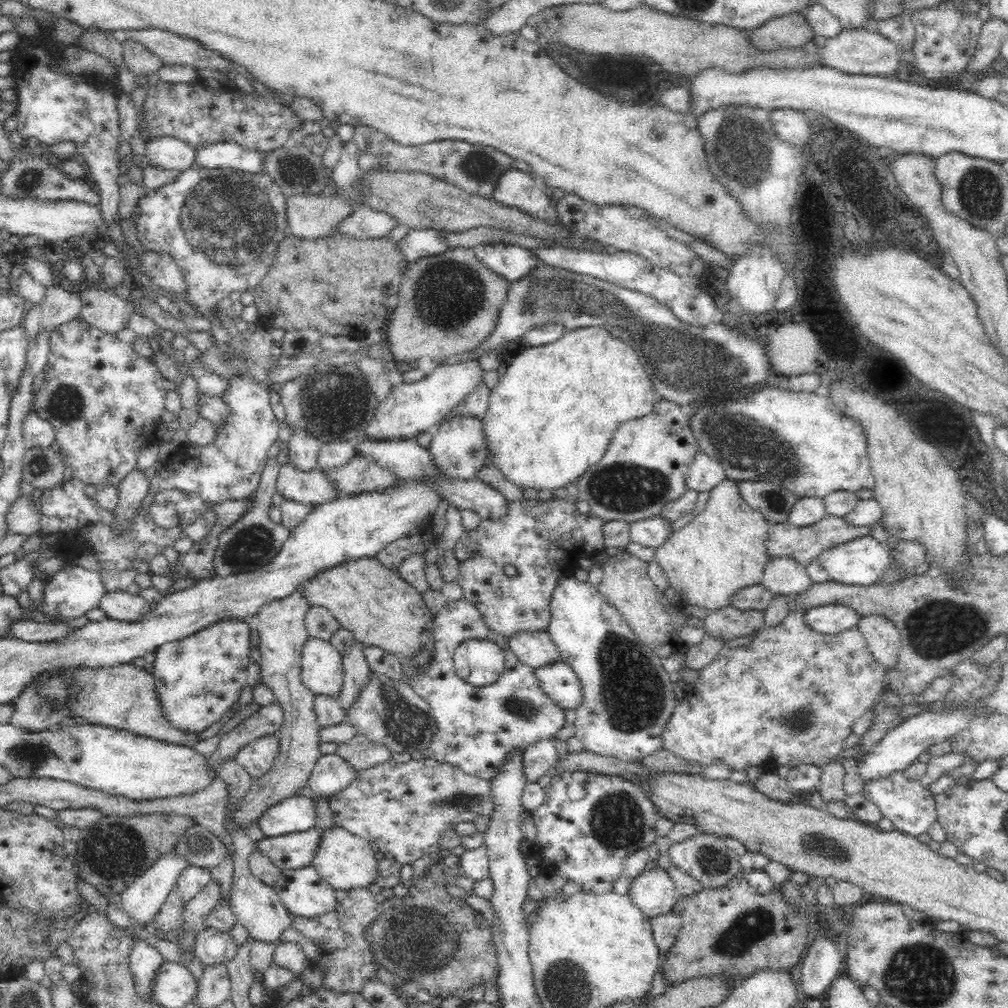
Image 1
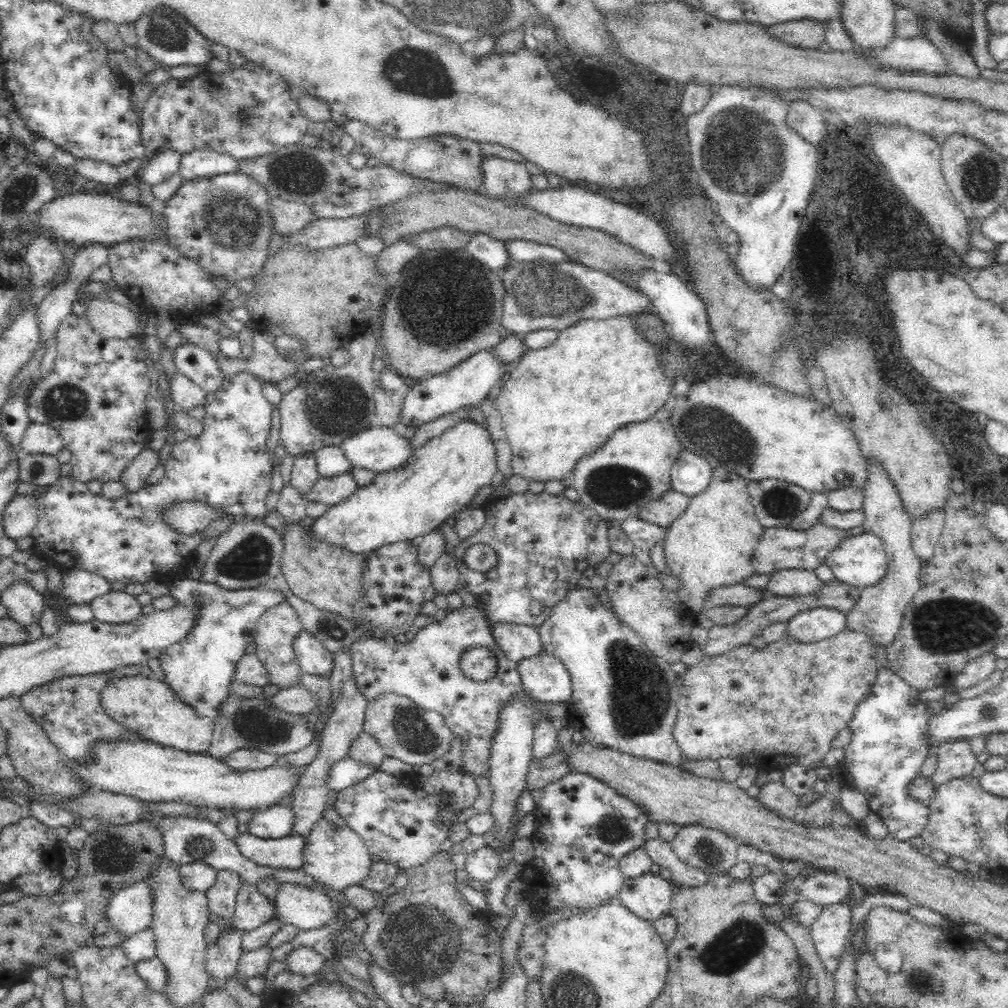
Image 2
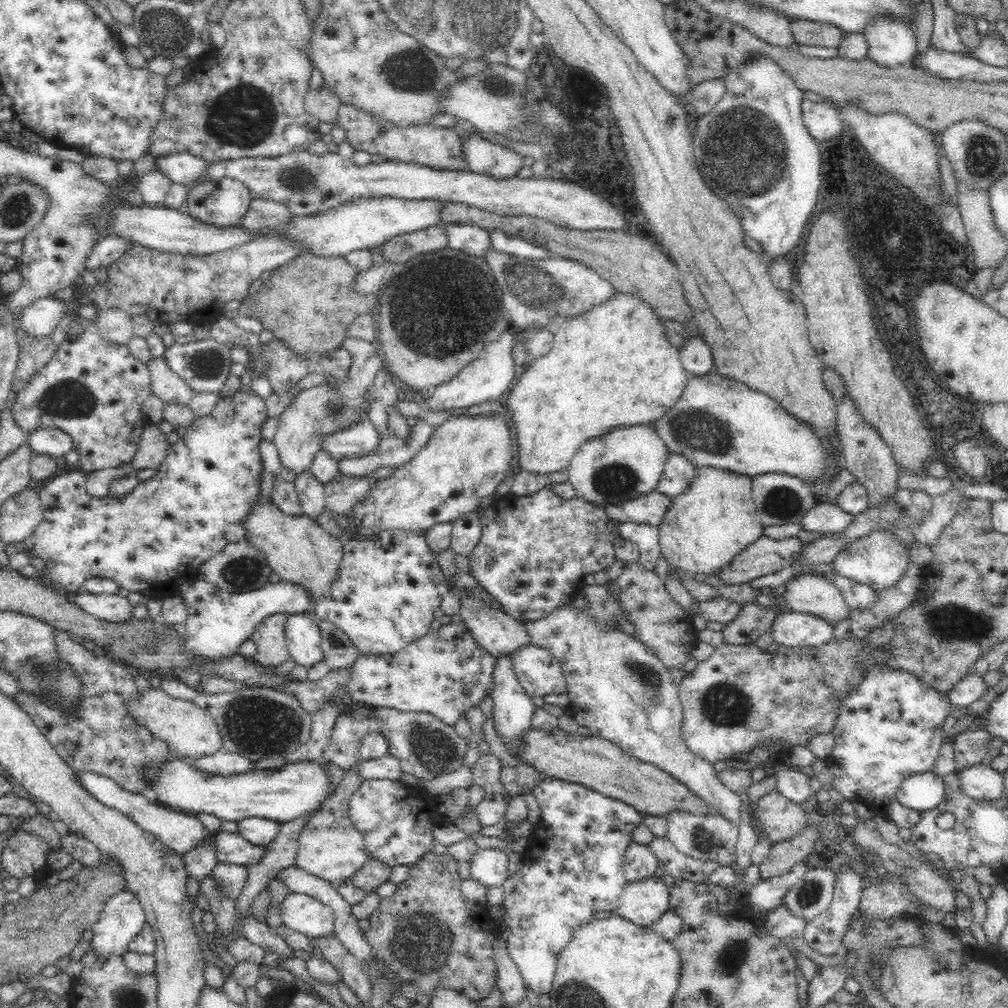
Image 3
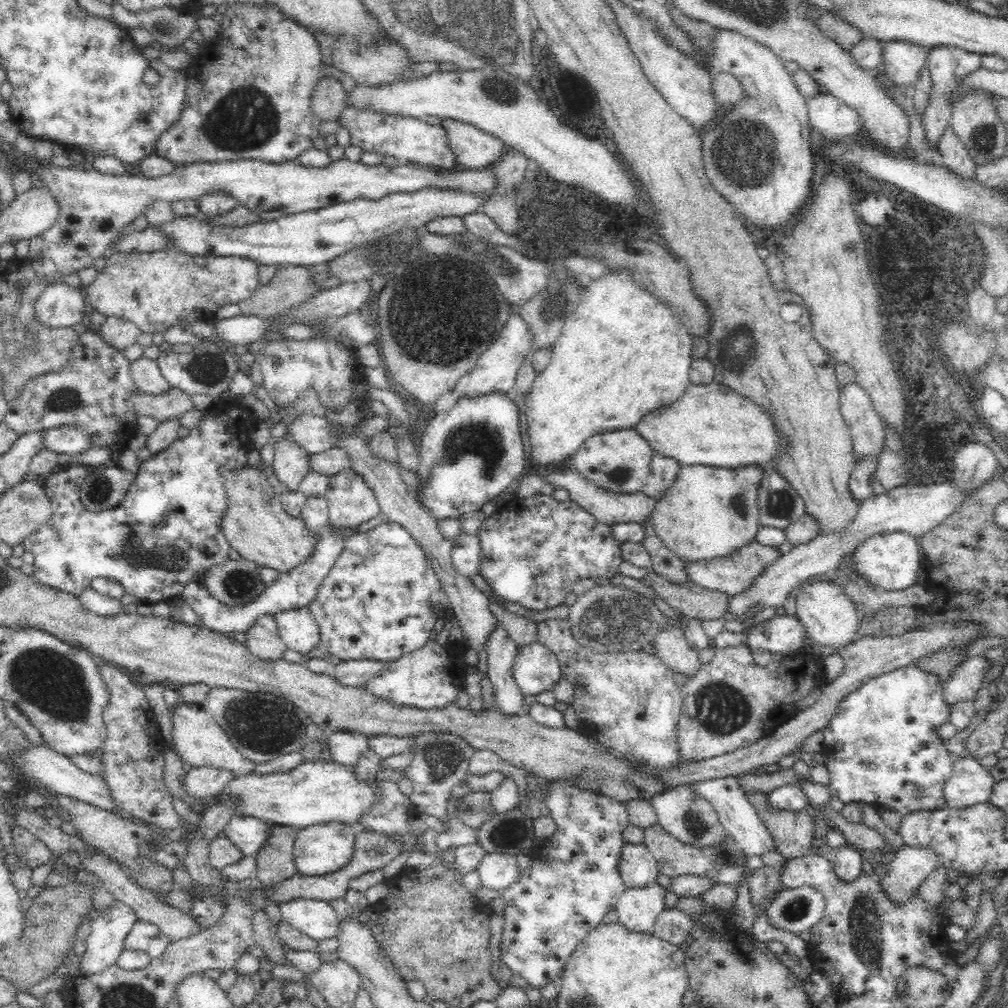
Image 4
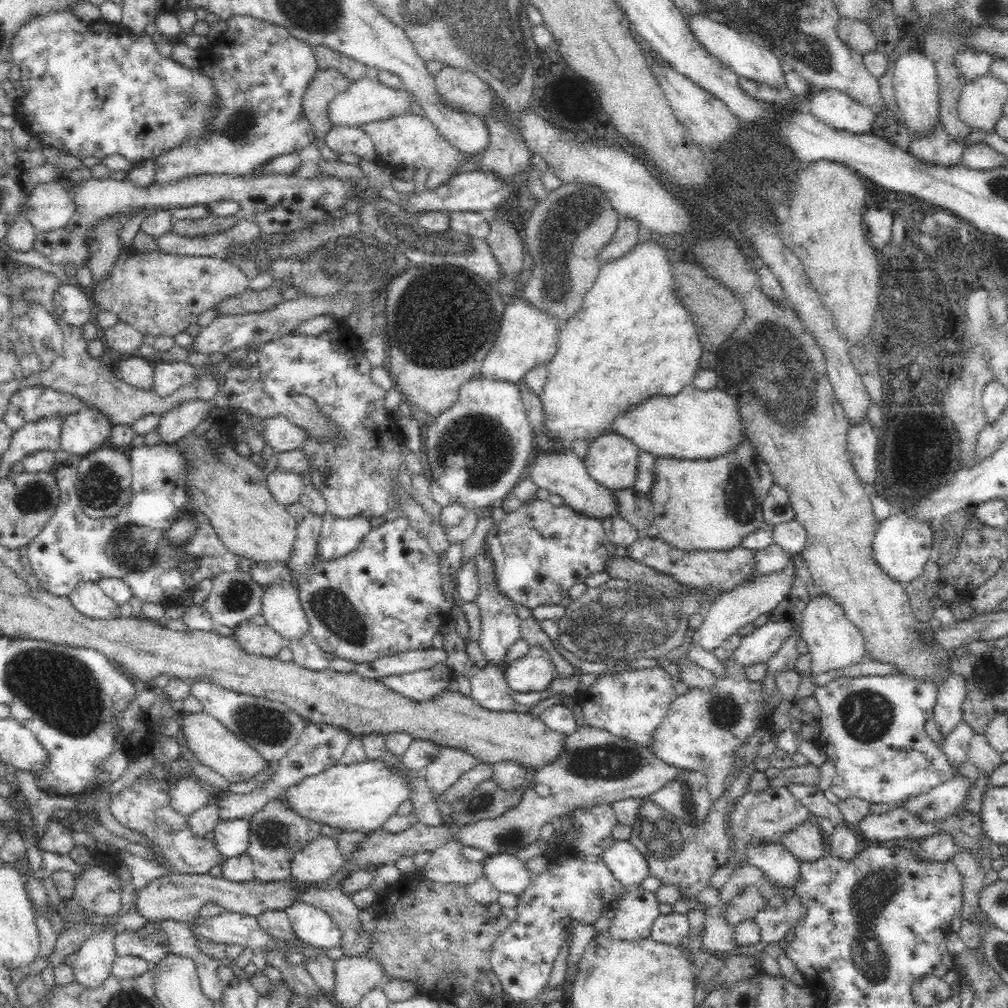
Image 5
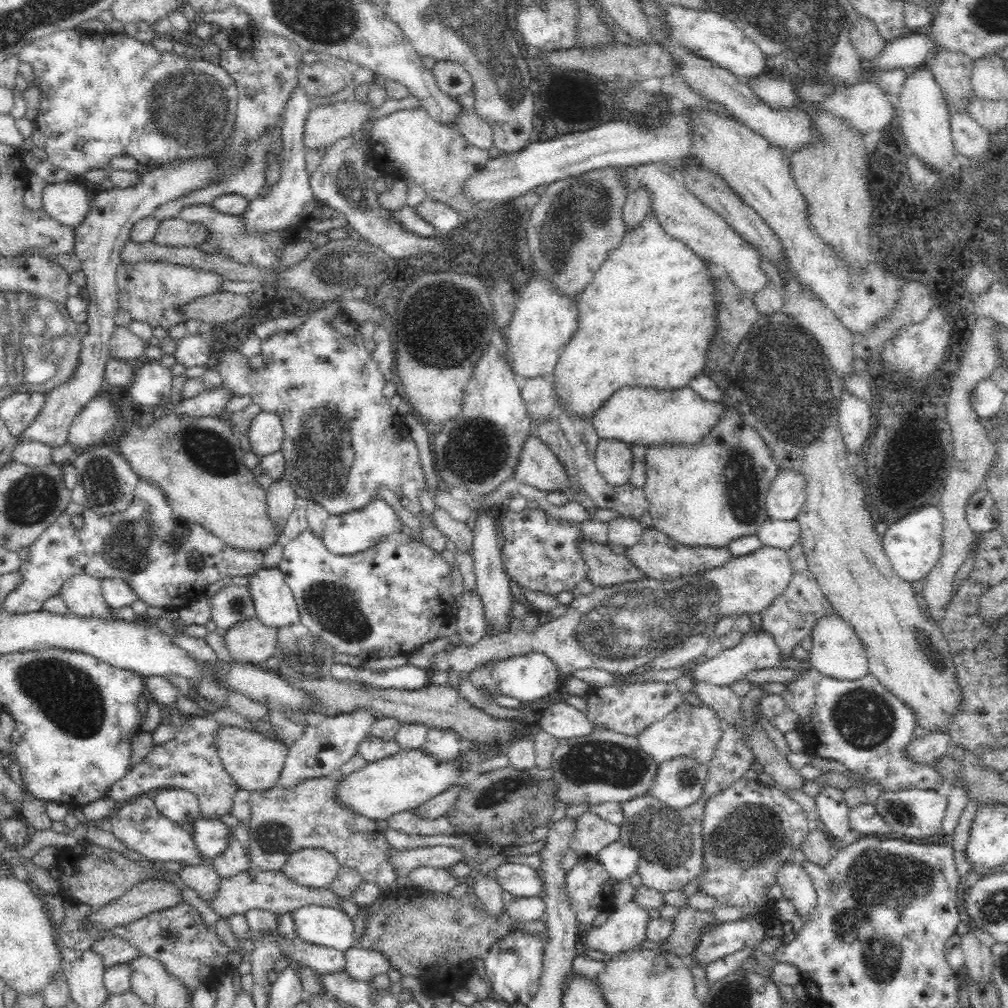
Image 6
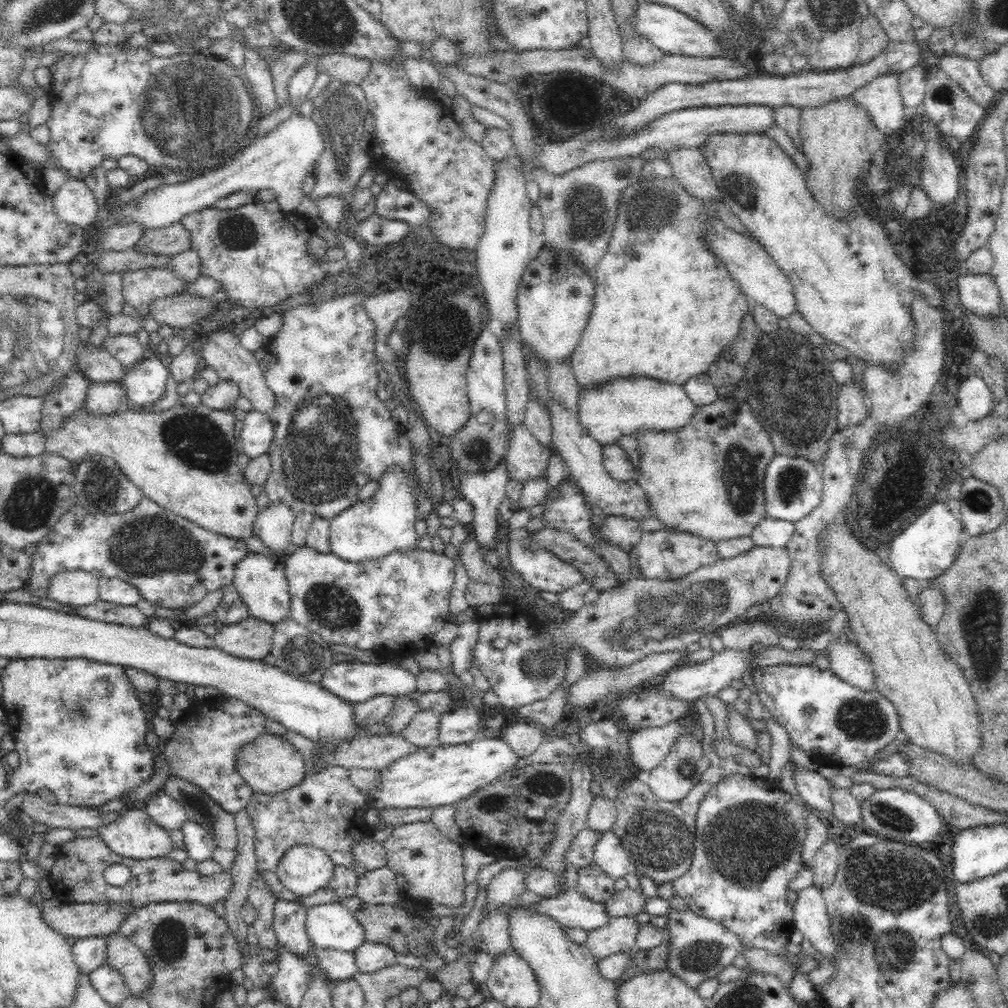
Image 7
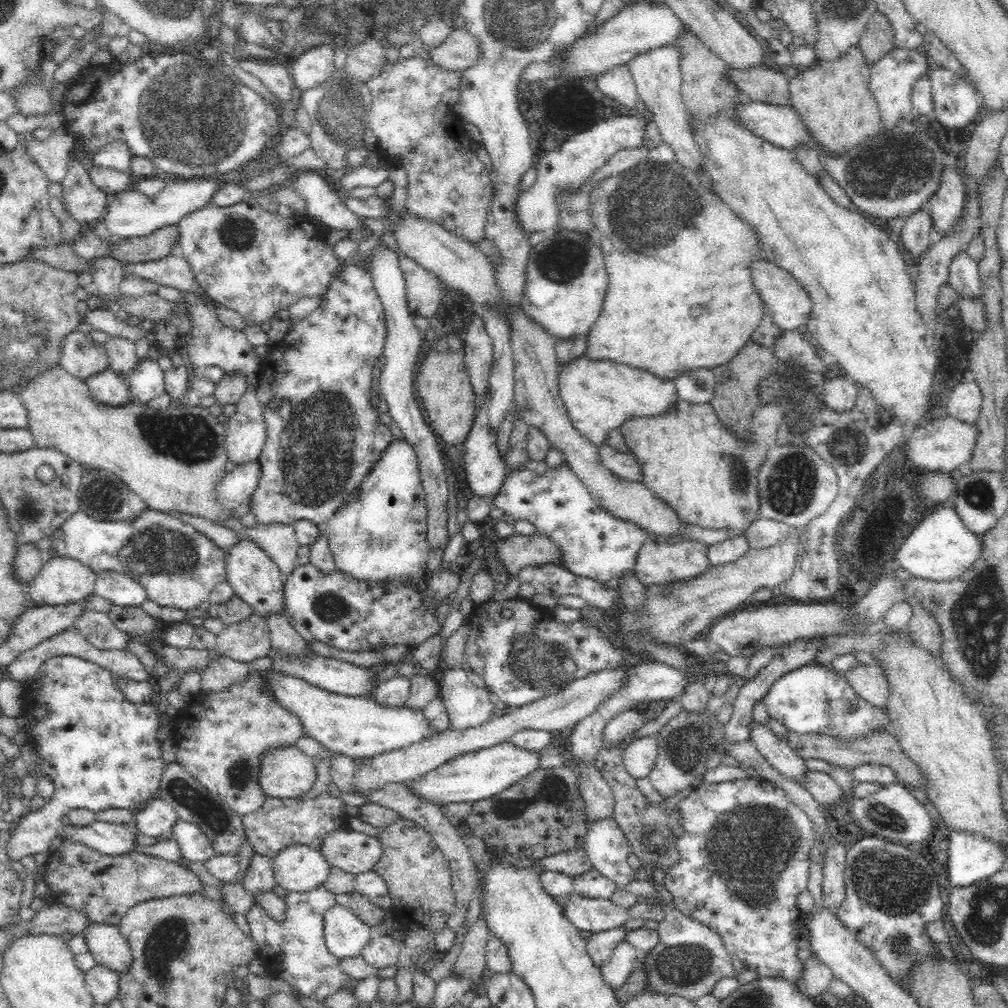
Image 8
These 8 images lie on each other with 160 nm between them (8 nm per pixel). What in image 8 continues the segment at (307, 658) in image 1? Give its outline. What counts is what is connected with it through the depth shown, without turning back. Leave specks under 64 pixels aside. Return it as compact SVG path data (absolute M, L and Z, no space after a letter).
M241 537L236 544L226 549L224 568L227 581L233 586L235 595L253 608L253 614L264 617L281 613L282 606L285 606L282 574L274 565L274 561L254 541Z

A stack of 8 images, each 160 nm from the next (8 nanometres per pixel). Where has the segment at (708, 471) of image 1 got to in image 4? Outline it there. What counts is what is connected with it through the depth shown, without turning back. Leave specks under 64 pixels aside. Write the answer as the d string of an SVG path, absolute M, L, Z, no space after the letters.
M655 452L650 458L647 482L640 488L639 492L642 492L645 498L648 496L656 500L660 499L664 496L664 492L673 486L680 466L678 461Z

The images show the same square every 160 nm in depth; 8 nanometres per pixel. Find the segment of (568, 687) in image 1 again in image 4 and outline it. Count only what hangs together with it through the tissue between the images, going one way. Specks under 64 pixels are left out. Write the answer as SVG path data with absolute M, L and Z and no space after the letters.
M536 641L518 646L512 674L520 692L528 696L552 690L560 680L561 668L557 656Z

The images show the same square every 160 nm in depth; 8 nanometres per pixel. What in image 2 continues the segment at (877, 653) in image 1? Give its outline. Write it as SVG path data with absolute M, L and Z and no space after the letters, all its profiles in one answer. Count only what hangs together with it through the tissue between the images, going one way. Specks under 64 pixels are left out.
M866 457L868 479L864 484L863 504L864 531L877 534L883 540L883 547L887 553L888 572L886 576L874 586L860 590L856 604L848 610L845 627L848 630L868 635L876 645L888 646L900 631L901 620L907 604L911 602L920 588L921 558L912 548L911 518L904 510L902 497L896 485L890 480L881 462L873 462L874 458Z

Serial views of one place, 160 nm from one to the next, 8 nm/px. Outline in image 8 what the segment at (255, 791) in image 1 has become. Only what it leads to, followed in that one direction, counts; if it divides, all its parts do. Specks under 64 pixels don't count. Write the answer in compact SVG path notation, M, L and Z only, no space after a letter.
M258 614L240 623L226 625L217 634L216 651L238 662L252 662L269 654L271 634L265 618Z

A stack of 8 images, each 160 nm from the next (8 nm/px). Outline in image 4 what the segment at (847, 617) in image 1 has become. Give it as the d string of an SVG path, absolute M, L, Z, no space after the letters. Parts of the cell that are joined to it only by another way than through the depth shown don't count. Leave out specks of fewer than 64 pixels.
M775 615L774 618L752 627L746 635L746 647L750 652L756 650L770 653L780 652L782 655L792 654L802 646L802 638L807 633L798 617Z

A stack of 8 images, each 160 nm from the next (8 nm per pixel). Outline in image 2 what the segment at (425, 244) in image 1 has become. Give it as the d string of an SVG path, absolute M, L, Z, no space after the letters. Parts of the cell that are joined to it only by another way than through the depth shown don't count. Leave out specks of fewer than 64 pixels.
M398 240L384 248L376 257L376 273L387 275L400 272L421 251L414 243Z

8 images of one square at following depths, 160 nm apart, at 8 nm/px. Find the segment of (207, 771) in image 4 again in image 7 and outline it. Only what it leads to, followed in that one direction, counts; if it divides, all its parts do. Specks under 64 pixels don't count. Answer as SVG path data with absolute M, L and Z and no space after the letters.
M162 791L145 801L141 807L148 813L153 824L168 831L180 830L182 824L187 821L182 805Z

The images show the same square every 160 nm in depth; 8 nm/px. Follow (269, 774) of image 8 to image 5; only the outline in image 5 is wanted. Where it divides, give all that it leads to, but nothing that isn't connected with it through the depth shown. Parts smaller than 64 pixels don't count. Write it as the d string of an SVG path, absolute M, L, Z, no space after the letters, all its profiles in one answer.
M206 711L200 713L183 712L179 715L180 739L188 742L188 748L204 766L208 766L224 776L228 782L235 783L259 775L270 764L251 744L228 730L217 718Z

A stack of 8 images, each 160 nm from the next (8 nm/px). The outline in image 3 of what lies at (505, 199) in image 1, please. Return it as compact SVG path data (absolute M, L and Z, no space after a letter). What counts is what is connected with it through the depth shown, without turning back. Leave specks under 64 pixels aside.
M480 134L462 137L462 156L472 172L494 178L510 178L523 167L523 157L506 146L494 144Z

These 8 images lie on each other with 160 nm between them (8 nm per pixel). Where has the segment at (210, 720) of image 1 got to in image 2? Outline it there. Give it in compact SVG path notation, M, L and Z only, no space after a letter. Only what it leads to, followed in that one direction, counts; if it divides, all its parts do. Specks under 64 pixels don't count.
M187 576L174 578L168 584L169 593L179 602L180 605L192 605L196 609L196 623L192 631L180 642L171 644L162 651L159 656L162 668L166 675L169 687L186 703L196 709L200 716L214 718L216 708L220 702L226 700L230 694L232 676L236 670L238 660L246 654L246 646L254 640L255 628L259 618L273 606L287 603L283 592L271 586L254 588L243 588L240 590L228 590L218 584L204 582L202 580L190 579Z

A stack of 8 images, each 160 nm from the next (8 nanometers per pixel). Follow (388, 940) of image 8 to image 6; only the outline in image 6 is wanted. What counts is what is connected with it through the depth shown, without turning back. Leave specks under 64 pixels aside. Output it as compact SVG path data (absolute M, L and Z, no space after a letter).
M353 946L345 951L346 970L354 980L367 982L377 975L386 974L393 969L392 962L380 950Z

